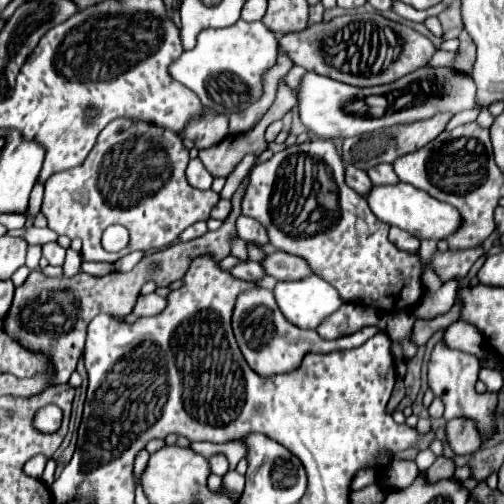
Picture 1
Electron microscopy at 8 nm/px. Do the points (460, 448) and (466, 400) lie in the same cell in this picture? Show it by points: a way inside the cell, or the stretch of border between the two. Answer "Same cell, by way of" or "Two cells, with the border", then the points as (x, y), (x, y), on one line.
Two cells, with the border (448, 421), (458, 417), (472, 418), (473, 420), (477, 421), (479, 432), (481, 432), (483, 438)

